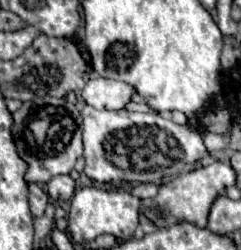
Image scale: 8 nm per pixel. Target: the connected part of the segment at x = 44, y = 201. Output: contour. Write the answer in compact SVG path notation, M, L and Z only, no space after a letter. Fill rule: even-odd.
M30 184L30 210L34 216L42 216L48 206L48 194L38 184Z

